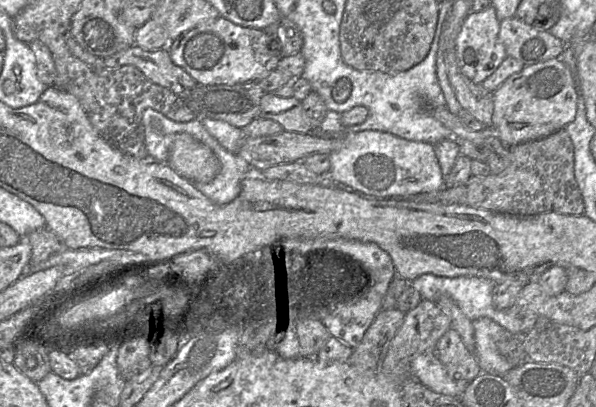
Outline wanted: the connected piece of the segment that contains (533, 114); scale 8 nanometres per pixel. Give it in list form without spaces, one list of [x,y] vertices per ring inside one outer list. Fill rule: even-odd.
[[[559,57],[553,58],[544,62],[539,62],[536,64],[526,65],[520,72],[514,73],[511,76],[509,76],[497,88],[497,90],[493,92],[493,95],[494,95],[494,110],[492,114],[492,125],[491,127],[486,127],[486,128],[493,128],[496,133],[496,136],[506,146],[514,146],[517,144],[538,140],[538,139],[547,137],[550,134],[560,129],[565,129],[565,126],[575,119],[576,112],[577,112],[578,94],[577,94],[575,82],[570,72],[570,69],[567,67],[567,65],[563,61],[560,60]]]

